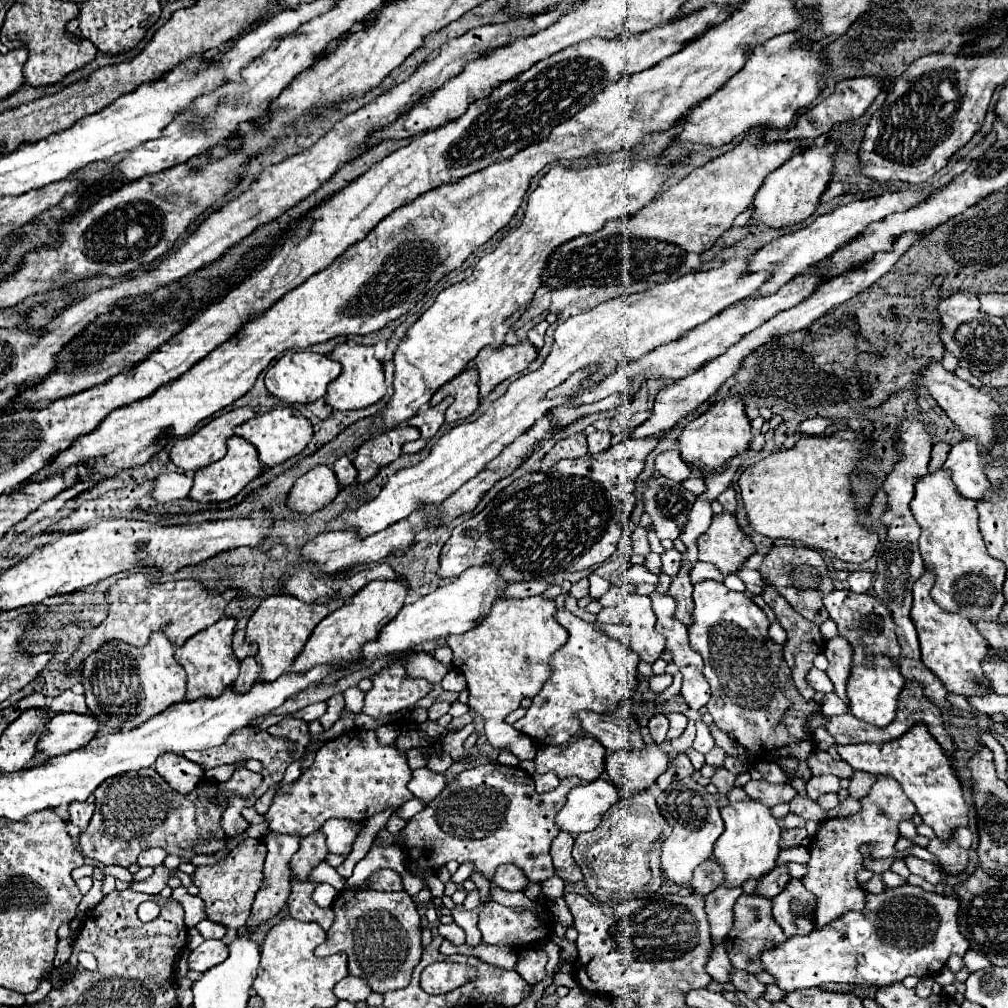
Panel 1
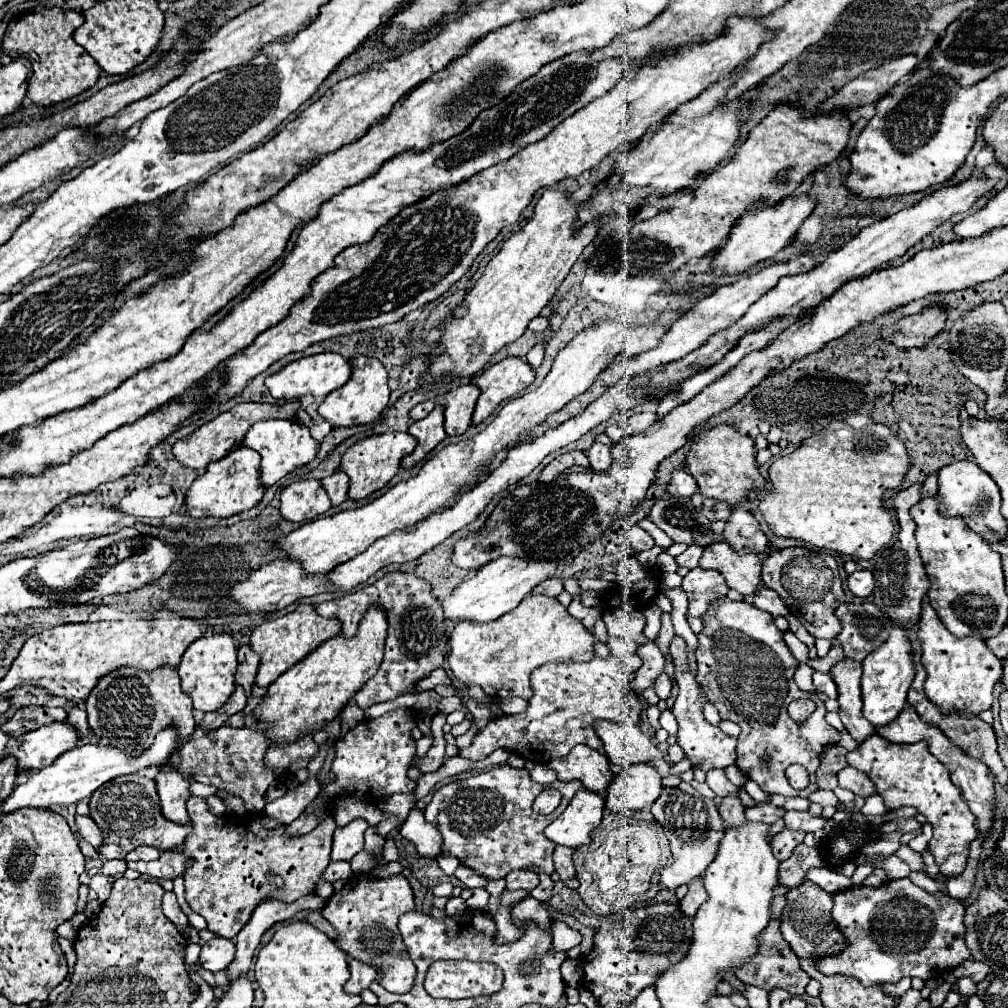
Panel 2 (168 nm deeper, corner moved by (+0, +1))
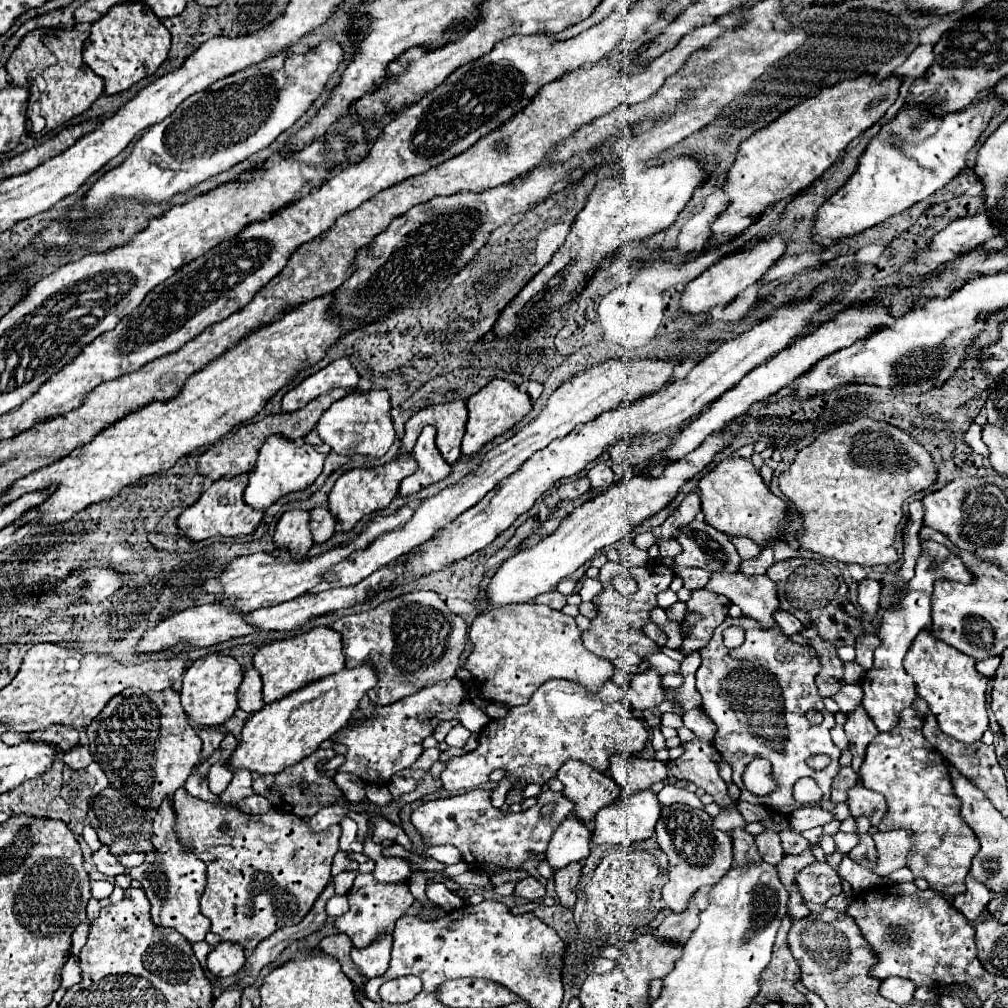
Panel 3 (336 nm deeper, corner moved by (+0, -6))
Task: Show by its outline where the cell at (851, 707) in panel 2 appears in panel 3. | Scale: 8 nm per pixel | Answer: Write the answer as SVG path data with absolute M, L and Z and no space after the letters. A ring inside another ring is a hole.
M859 705L851 715L847 715L843 729L847 733L849 751L853 755L851 765L855 771L859 771L863 757L865 757L865 749L879 735L879 731L877 731L875 723L869 719L869 715L863 711L863 705Z

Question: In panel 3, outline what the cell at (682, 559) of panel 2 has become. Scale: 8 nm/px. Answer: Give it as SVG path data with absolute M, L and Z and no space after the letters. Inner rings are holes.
M685 567L685 569L679 569L677 575L685 581L685 587L687 587L689 591L699 589L699 587L705 587L705 583L709 581L709 571L699 569L699 567Z

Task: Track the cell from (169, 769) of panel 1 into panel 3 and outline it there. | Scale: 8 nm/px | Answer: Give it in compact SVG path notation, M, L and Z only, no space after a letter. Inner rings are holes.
M163 799L163 807L155 811L151 841L155 853L147 853L143 865L131 869L129 875L137 879L145 889L151 901L153 923L179 931L189 943L203 941L209 931L209 919L199 911L199 897L205 889L207 867L201 859L197 859L197 855L193 855L193 851L187 851L179 841L179 835L175 831L175 809L169 799Z

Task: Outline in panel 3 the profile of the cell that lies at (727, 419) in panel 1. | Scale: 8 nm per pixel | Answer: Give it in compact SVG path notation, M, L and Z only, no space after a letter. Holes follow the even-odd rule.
M727 457L721 461L713 471L705 473L703 479L699 479L699 495L705 521L721 533L743 535L753 539L757 545L769 545L771 541L779 539L787 505L783 499L775 497L769 491L749 459Z

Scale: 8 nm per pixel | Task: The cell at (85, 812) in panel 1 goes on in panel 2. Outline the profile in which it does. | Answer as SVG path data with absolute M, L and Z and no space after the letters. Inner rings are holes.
M75 816L75 822L77 822L81 838L85 842L89 842L95 850L99 850L99 846L103 844L103 834L99 832L97 824L93 822L93 818L89 818L89 816Z

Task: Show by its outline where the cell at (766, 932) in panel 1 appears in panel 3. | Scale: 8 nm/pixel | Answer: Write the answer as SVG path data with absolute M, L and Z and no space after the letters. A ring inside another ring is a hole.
M787 913L777 931L773 959L763 969L759 995L767 997L769 1001L783 1003L783 1005L805 1005L807 997L795 989L795 983L799 981L799 965L795 963L795 959L787 947L789 929L791 929L791 917Z

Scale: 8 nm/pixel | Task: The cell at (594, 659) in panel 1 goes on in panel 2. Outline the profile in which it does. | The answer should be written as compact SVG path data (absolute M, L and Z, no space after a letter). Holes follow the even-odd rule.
M609 656L609 658L593 658L589 662L571 662L571 664L545 664L543 668L537 668L531 674L531 686L533 686L533 696L529 698L529 706L521 714L503 714L499 718L493 718L471 742L469 748L463 748L459 756L469 758L469 760L483 760L497 748L511 750L519 756L527 756L527 760L537 762L537 764L547 764L551 758L563 758L567 752L577 746L585 744L593 750L599 750L601 740L593 730L593 724L597 720L613 720L621 724L639 724L639 714L641 714L641 702L631 688L633 672L625 670L619 658Z

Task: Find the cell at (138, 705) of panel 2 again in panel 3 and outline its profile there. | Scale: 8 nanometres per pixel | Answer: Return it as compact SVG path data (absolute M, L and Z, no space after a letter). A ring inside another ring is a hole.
M125 689L111 697L107 707L87 727L89 751L111 785L143 809L155 809L165 797L185 785L201 757L201 739L189 725L175 689L143 693Z

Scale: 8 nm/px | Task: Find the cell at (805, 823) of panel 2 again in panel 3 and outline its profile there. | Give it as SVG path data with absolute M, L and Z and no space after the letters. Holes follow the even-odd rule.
M795 829L781 831L781 843L783 843L783 851L791 853L791 855L797 855L809 847L809 841Z

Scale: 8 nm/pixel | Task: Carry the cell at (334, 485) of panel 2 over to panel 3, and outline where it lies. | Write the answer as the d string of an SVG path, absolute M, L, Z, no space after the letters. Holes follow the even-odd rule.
M319 505L311 511L311 529L313 529L313 541L323 543L327 541L337 527L337 517L333 511L329 511L329 505Z

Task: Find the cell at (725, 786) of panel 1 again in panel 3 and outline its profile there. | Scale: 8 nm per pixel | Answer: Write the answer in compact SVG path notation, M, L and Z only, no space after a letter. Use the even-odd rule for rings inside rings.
M731 829L729 835L733 837L733 857L735 857L735 865L745 865L751 861L761 861L755 839L751 833L747 833L745 829Z

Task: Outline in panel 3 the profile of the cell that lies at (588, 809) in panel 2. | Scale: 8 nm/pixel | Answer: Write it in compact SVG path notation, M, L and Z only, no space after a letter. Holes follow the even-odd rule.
M567 817L553 833L549 847L547 847L547 861L557 871L571 861L583 861L589 857L589 843L591 843L591 827L581 819Z

